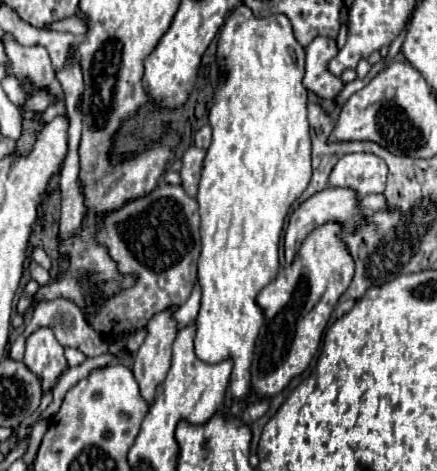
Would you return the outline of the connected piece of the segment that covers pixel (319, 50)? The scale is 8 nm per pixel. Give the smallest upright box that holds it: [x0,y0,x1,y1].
[304,36,344,100]

